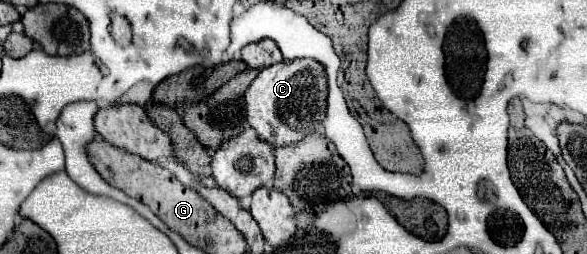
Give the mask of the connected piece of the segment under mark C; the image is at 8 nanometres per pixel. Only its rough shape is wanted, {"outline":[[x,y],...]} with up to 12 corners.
{"outline":[[314,59],[262,69],[246,121],[272,147],[302,141],[326,115]]}

